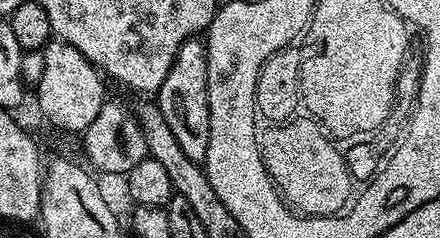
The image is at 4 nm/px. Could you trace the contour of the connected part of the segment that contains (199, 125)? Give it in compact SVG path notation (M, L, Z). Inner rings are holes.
M202 38L187 39L177 49L173 65L159 86L157 102L165 125L177 137L177 145L185 152L189 161L203 165L211 152L211 102L209 101L209 65L207 64L207 44Z

